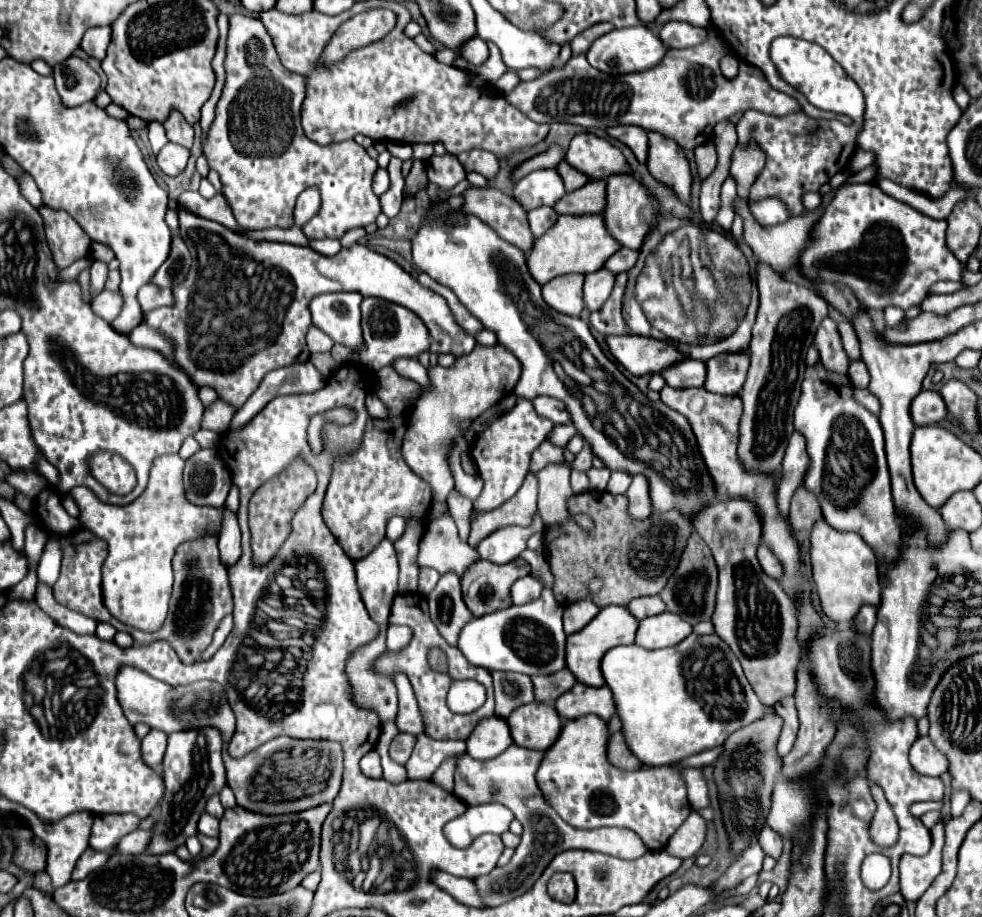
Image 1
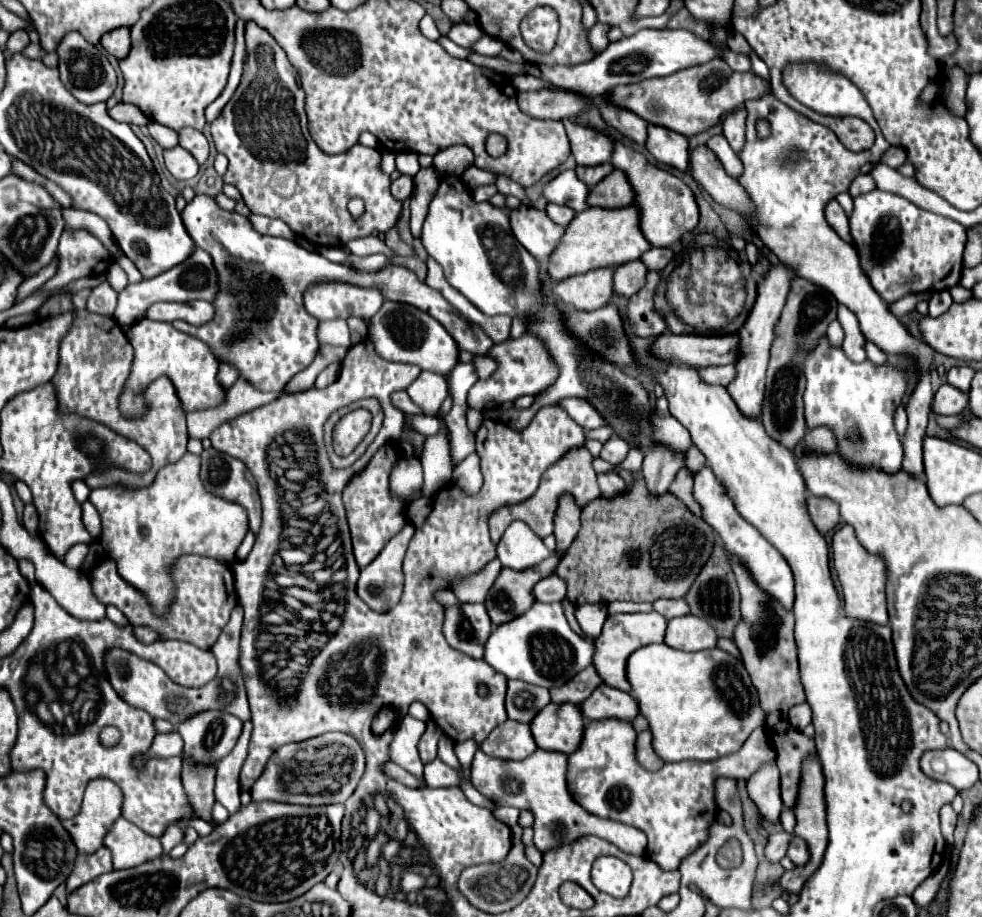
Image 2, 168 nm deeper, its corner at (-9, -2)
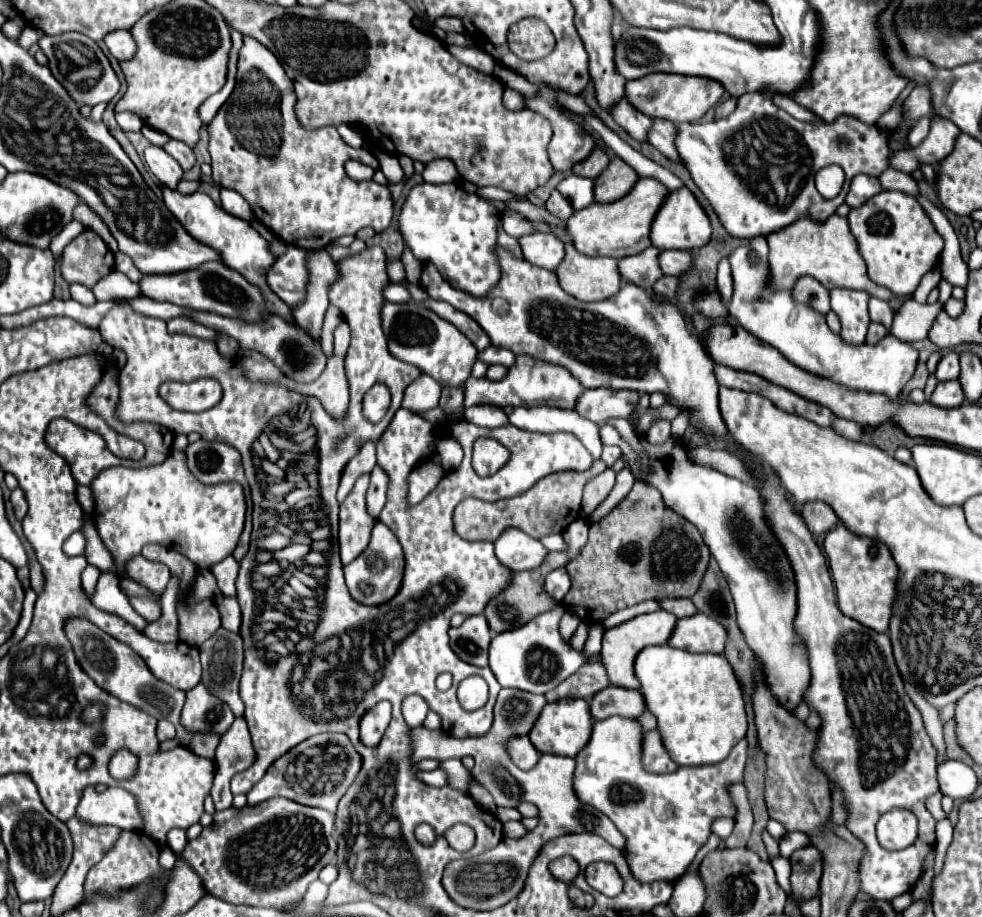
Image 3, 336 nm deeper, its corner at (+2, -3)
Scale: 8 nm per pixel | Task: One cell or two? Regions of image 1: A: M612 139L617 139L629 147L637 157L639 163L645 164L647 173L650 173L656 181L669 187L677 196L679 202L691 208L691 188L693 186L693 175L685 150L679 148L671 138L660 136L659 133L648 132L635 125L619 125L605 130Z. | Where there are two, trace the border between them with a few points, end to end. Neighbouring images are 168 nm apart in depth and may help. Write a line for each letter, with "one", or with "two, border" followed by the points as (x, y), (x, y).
A: two, border (648, 132), (648, 148), (646, 164)

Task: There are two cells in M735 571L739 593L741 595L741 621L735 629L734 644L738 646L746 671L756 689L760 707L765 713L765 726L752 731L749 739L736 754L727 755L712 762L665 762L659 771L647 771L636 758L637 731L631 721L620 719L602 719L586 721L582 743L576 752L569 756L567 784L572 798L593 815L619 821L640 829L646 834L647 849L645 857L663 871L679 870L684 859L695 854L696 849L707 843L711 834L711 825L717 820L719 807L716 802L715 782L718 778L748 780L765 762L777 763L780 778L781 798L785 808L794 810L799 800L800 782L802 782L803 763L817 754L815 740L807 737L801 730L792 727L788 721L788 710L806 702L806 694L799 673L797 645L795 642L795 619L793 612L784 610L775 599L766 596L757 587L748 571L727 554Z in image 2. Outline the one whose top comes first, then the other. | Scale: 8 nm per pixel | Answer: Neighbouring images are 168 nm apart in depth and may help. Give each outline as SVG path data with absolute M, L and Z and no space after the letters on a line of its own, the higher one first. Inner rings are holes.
M727 554L731 566L735 571L739 593L741 595L741 621L735 629L733 637L734 644L738 646L741 658L746 671L756 689L759 697L760 707L765 713L765 728L768 731L773 750L776 752L775 762L779 770L781 798L785 808L794 810L796 802L799 800L800 782L802 782L803 763L817 754L815 740L807 737L801 730L792 727L788 721L788 710L798 704L806 702L806 694L799 673L797 657L797 645L795 642L795 619L793 612L784 610L775 599L766 596L760 587L757 587L752 578L749 578L748 571L744 570L739 563L735 562L731 555Z
M602 719L586 721L582 743L576 752L569 756L567 784L572 798L593 815L619 821L640 829L646 834L647 849L645 857L663 871L679 870L684 859L695 854L696 849L707 843L711 834L711 825L717 820L719 807L716 802L715 782L718 778L748 780L765 762L773 762L776 752L773 750L765 726L752 731L749 739L736 754L727 755L712 762L665 762L659 771L647 771L636 758L637 731L631 721L620 719Z

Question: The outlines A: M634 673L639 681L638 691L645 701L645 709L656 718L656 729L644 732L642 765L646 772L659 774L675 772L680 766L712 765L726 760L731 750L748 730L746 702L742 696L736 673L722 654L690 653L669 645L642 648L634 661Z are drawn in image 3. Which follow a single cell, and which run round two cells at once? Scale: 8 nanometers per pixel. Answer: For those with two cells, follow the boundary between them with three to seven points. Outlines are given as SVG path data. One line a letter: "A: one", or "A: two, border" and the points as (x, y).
A: two, border (657, 729), (664, 749), (678, 766)

